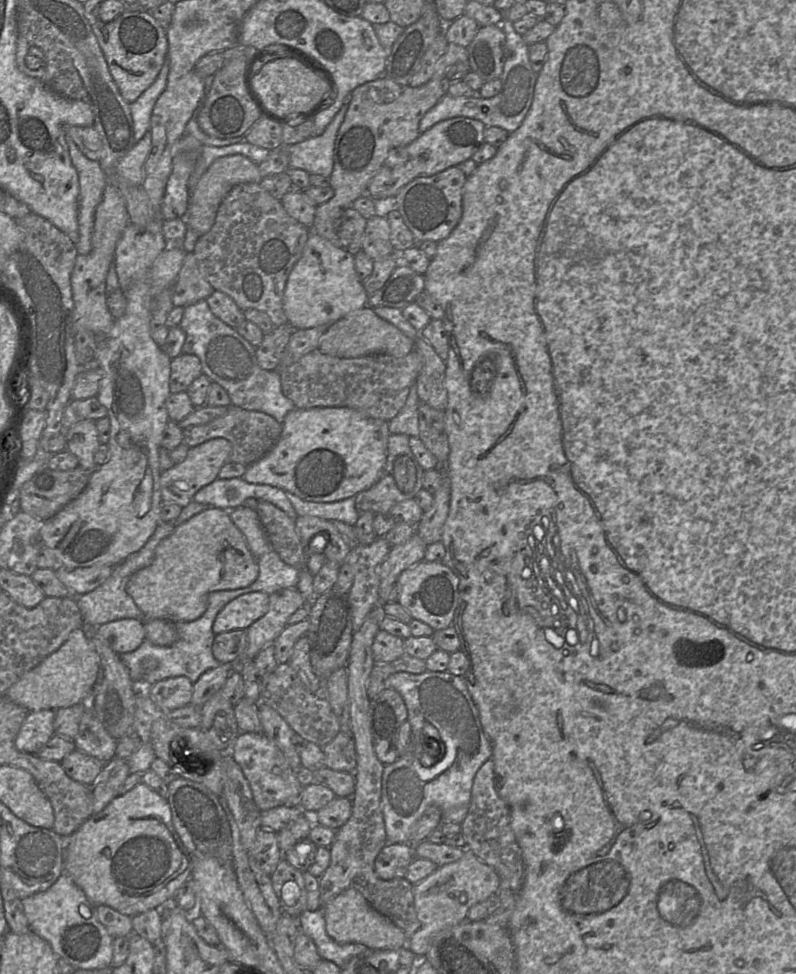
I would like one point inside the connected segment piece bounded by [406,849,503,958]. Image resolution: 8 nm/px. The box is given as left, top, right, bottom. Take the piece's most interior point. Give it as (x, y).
(442, 900)

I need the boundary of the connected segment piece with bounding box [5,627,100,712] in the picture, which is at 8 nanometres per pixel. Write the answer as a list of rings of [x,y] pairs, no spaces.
[[[85,627],[73,630],[61,647],[24,673],[5,693],[5,698],[29,712],[58,710],[86,702],[93,691],[100,668],[100,657]]]

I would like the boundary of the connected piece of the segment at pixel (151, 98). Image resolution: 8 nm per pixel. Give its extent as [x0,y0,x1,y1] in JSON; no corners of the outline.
[130,55,170,142]

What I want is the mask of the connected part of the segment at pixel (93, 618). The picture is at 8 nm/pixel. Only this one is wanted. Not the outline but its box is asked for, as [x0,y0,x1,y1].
[76,522,175,627]

